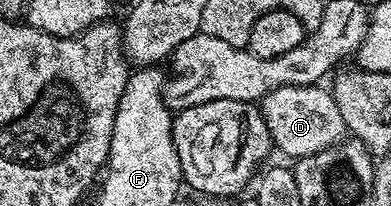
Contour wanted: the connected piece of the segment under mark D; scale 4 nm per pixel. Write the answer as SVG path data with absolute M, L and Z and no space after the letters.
M321 84L276 87L276 91L267 93L260 102L273 148L289 159L319 153L347 136L348 130L340 115L340 107L336 107L333 92L322 88Z

